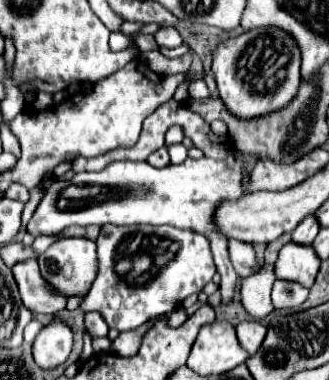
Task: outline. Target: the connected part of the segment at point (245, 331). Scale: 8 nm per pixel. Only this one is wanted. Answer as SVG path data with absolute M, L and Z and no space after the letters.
M241 321L237 325L237 337L239 337L241 347L249 355L253 355L265 339L265 331L267 331L267 327L261 321Z

